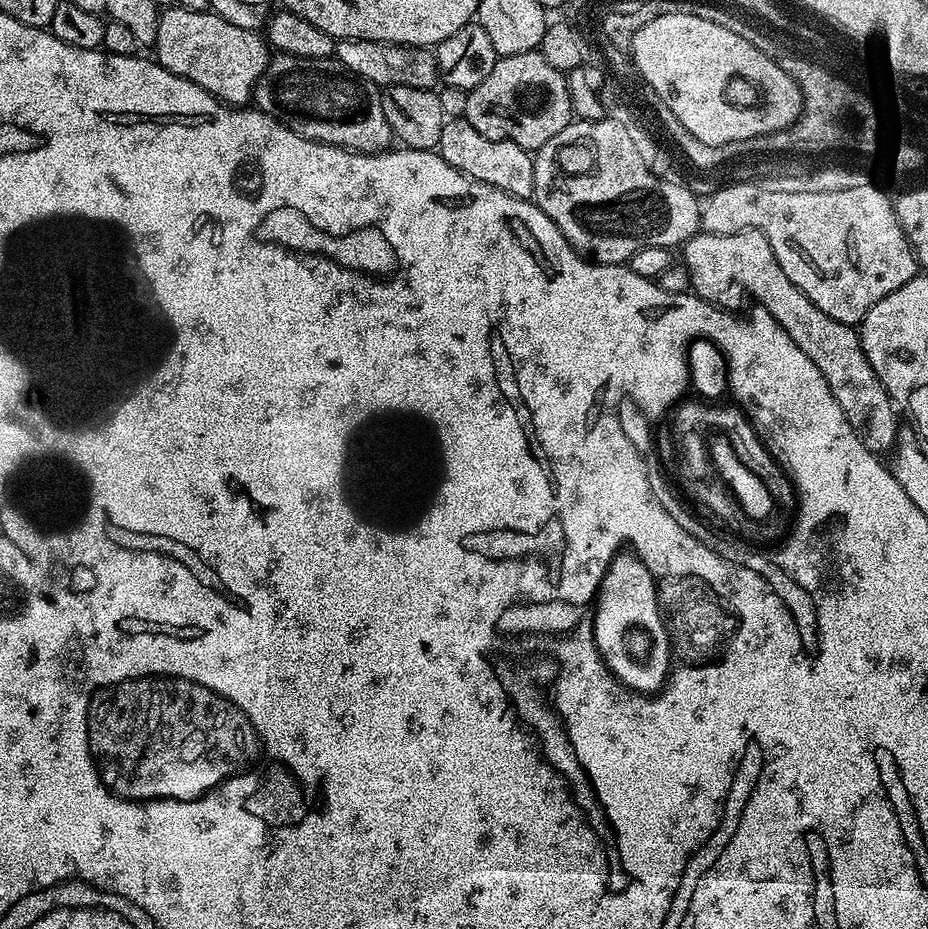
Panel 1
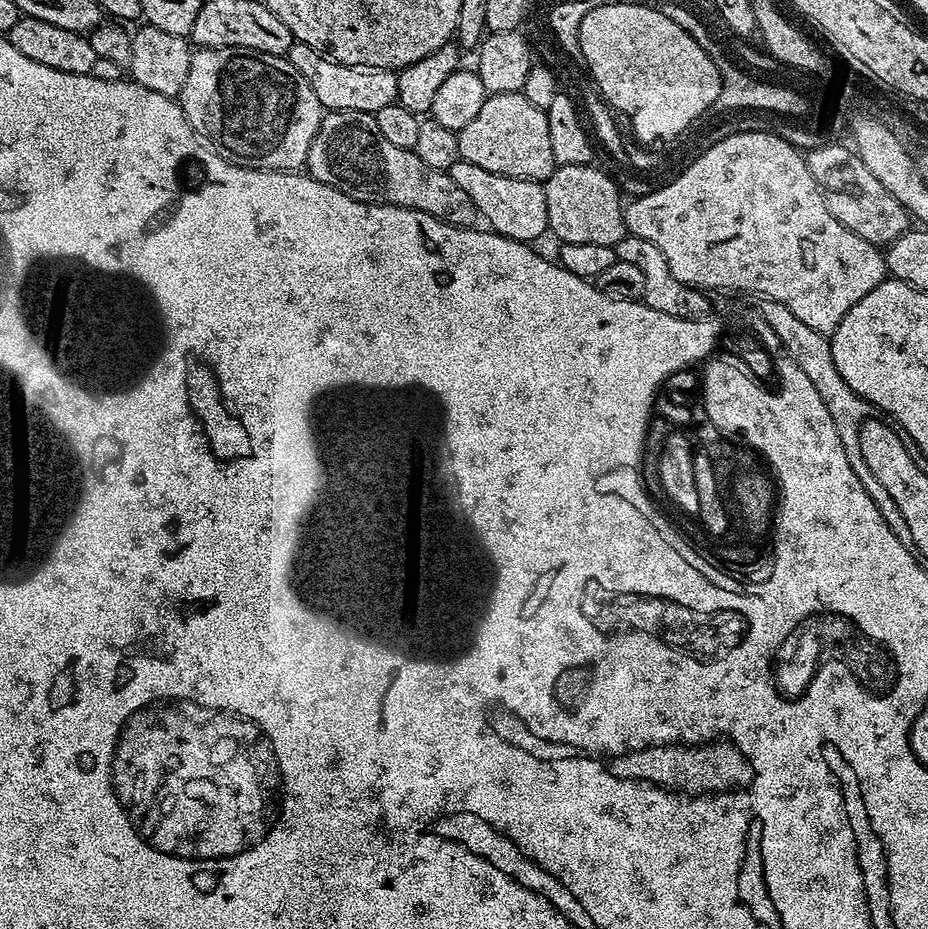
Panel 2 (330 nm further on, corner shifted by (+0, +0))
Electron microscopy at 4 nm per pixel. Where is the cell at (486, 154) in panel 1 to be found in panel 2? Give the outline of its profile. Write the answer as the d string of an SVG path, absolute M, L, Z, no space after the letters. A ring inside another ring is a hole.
M459 158L446 171L451 180L458 182L458 190L463 190L466 198L474 202L479 219L485 220L483 223L491 231L525 242L536 242L543 232L549 231L546 194L541 181L490 174L490 170L482 170L482 166L474 166L474 162Z

